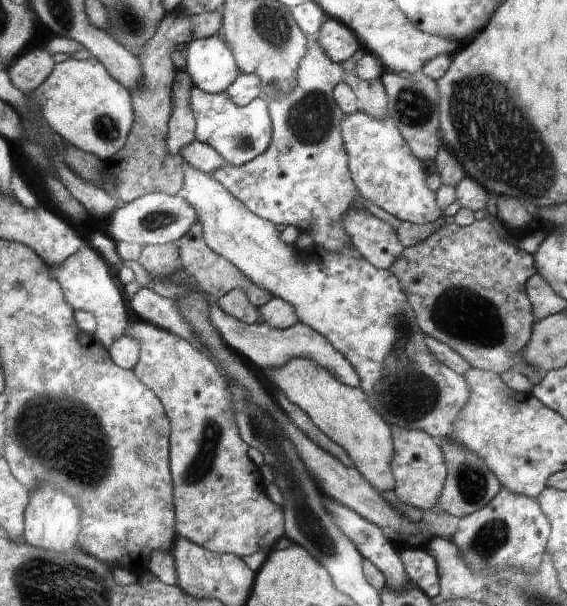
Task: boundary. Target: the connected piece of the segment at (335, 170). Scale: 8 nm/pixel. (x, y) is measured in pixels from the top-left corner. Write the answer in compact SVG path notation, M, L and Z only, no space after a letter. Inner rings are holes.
M314 42L307 48L307 54L299 68L298 86L295 90L290 95L267 101L274 124L274 136L267 150L242 166L224 163L208 175L220 181L228 192L243 201L256 216L272 221L275 225L299 226L300 233L310 234L315 245L320 245L325 251L346 251L348 247L354 247L344 226L346 212L352 202L356 204L364 200L351 177L350 161L342 135L345 114L334 97L336 86L347 79L347 71L341 63L336 63L327 55L320 43Z

